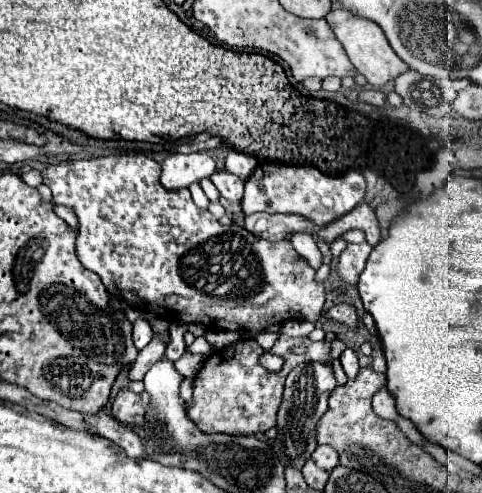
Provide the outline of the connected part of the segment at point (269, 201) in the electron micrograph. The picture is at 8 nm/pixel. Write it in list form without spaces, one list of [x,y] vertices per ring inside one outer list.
[[[259,162],[255,172],[245,182],[245,196],[241,208],[245,214],[269,212],[269,214],[301,214],[315,224],[329,224],[339,216],[353,210],[365,196],[365,178],[357,170],[349,170],[339,176],[325,176],[313,166],[285,166]]]

